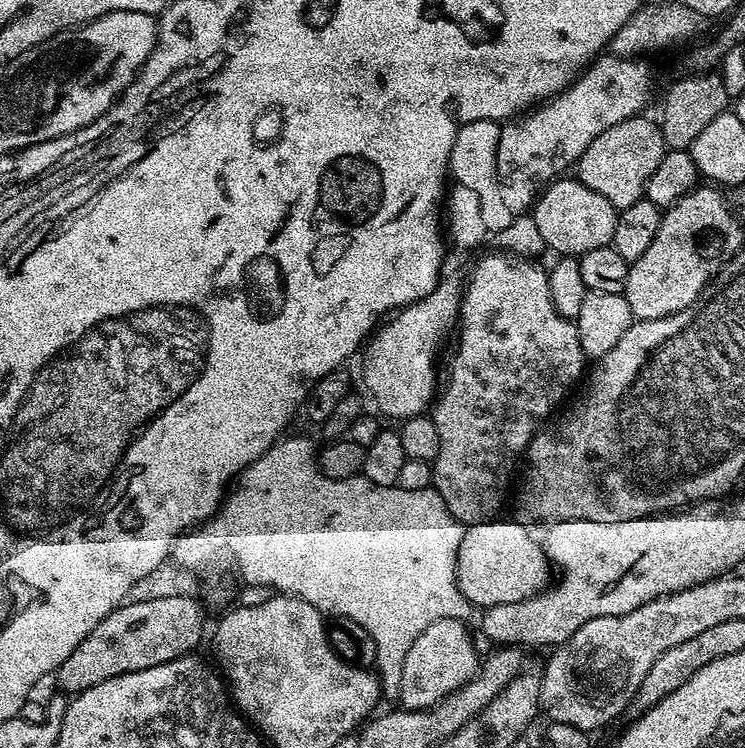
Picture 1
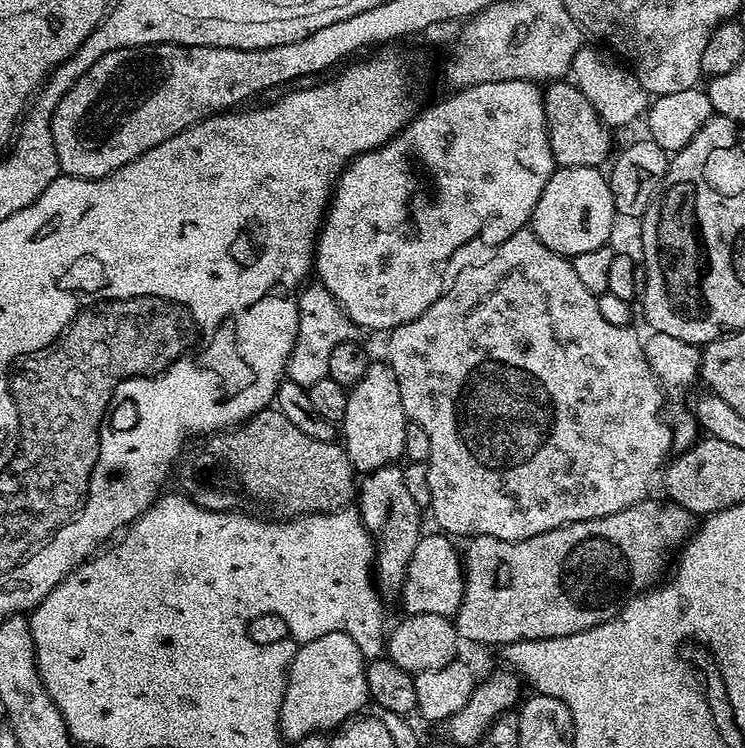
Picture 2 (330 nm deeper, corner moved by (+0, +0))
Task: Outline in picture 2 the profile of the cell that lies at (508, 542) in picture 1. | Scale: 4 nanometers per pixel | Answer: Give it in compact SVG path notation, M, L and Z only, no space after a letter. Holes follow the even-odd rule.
M444 534L421 535L414 550L414 558L408 563L408 573L404 588L400 592L399 603L404 604L404 612L410 616L418 614L438 614L455 617L464 593L464 566L461 553L451 539Z

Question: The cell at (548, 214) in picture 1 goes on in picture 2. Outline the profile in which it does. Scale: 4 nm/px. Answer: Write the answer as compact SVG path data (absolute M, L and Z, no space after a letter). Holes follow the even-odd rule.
M561 168L552 173L538 206L534 206L530 227L536 237L560 256L574 257L586 250L598 250L609 243L612 223L618 220L607 175L600 168Z

